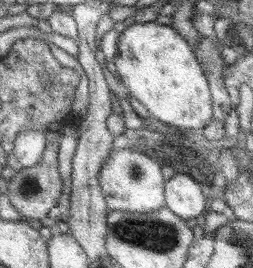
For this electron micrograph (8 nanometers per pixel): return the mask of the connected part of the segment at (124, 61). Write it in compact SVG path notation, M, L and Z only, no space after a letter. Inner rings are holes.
M157 21L128 25L128 28L120 33L117 47L118 53L114 57L114 64L118 70L120 82L124 83L130 96L146 107L152 119L162 121L171 129L178 129L180 133L187 129L204 129L212 122L212 98L208 79L190 43L186 42L186 39L171 25L158 24Z

